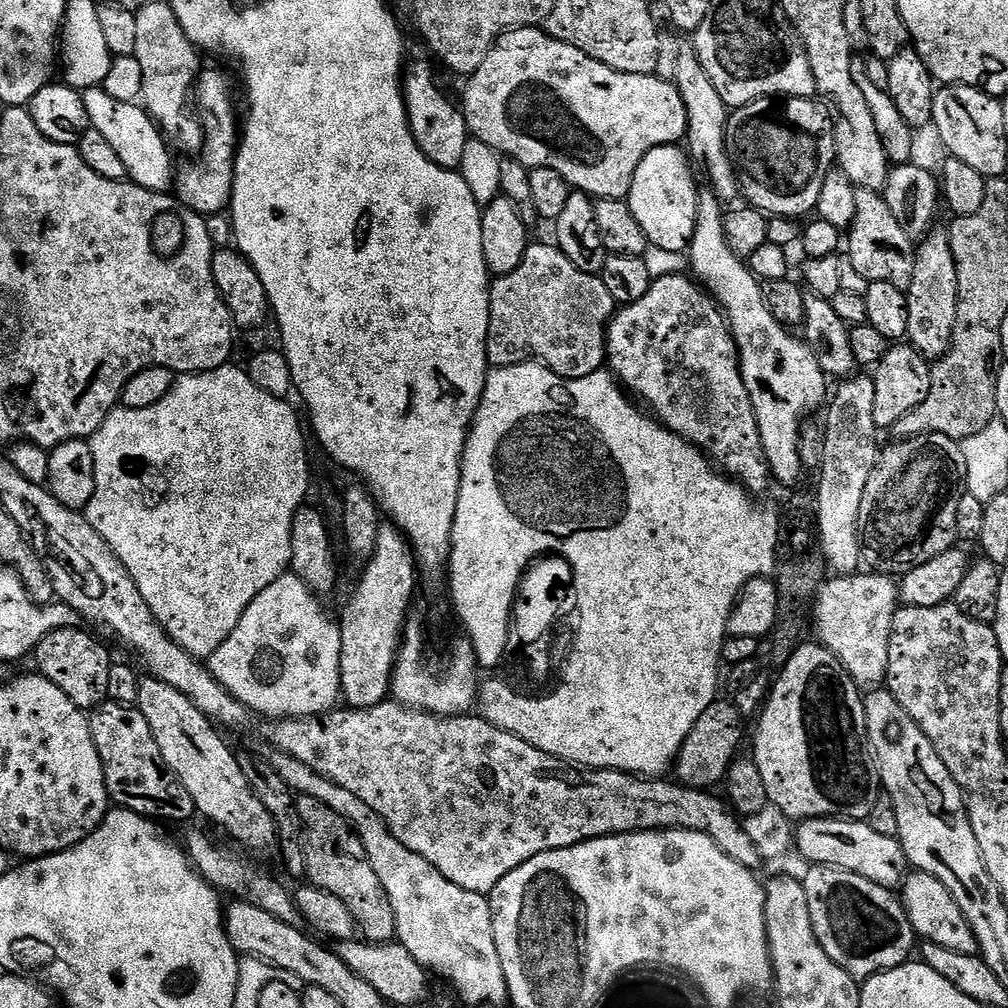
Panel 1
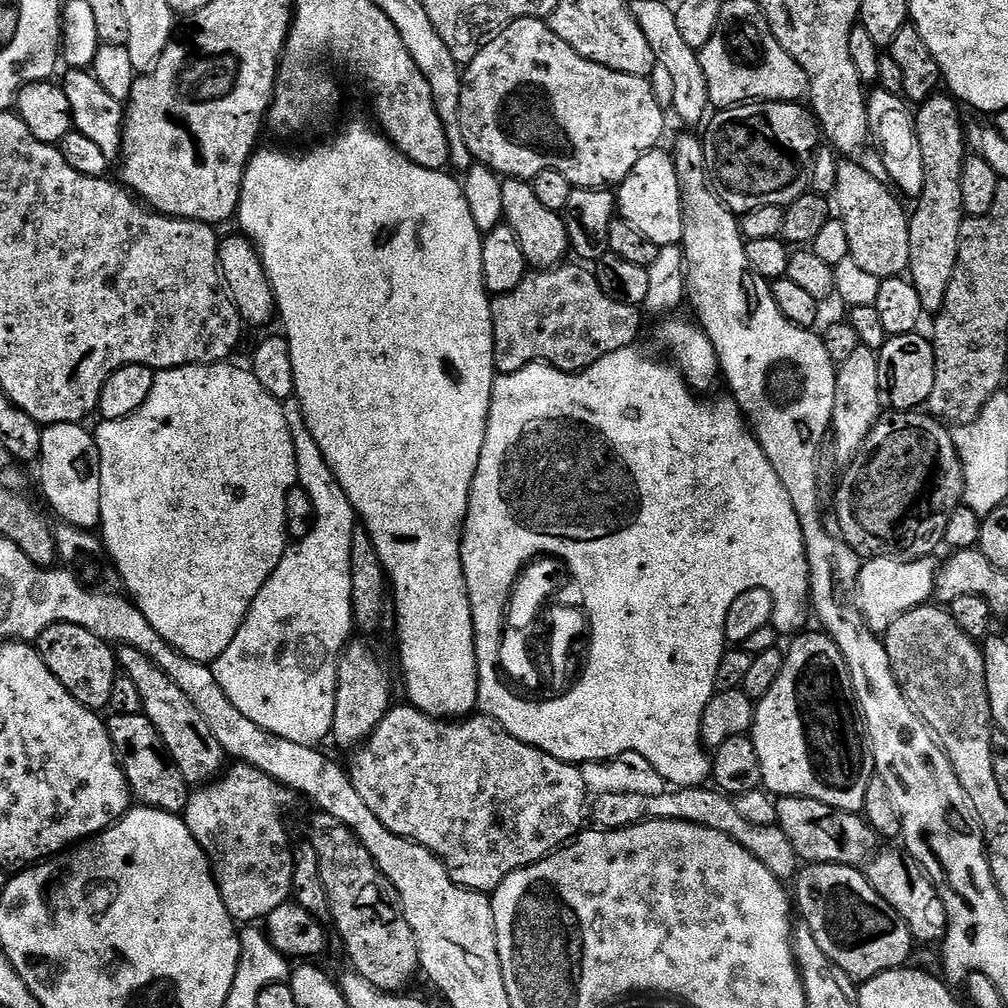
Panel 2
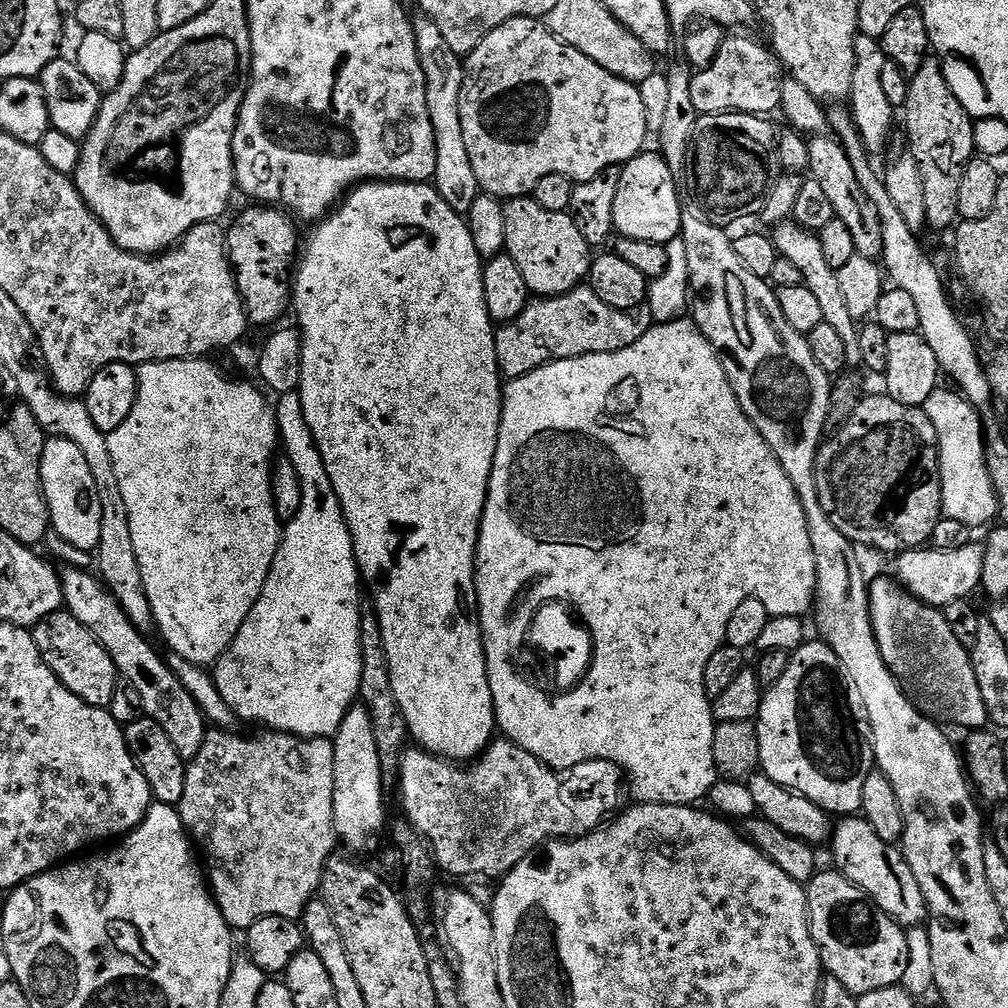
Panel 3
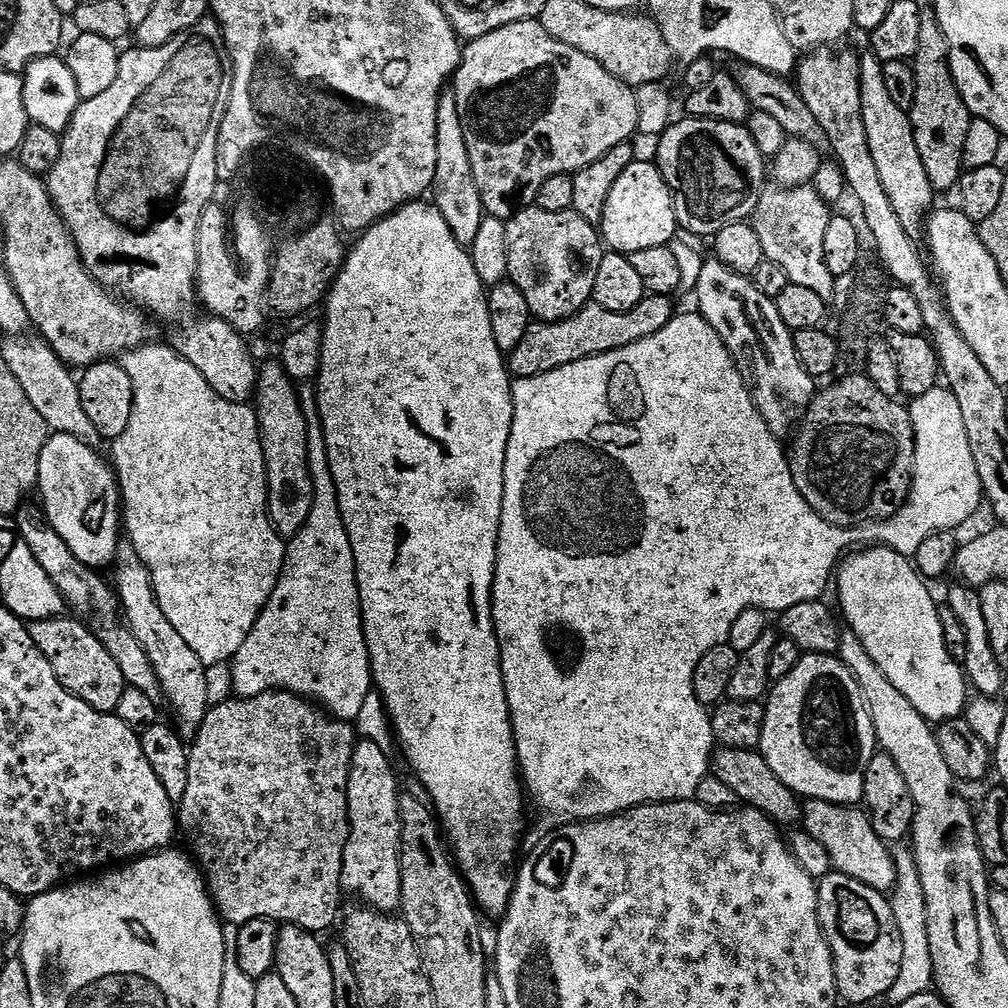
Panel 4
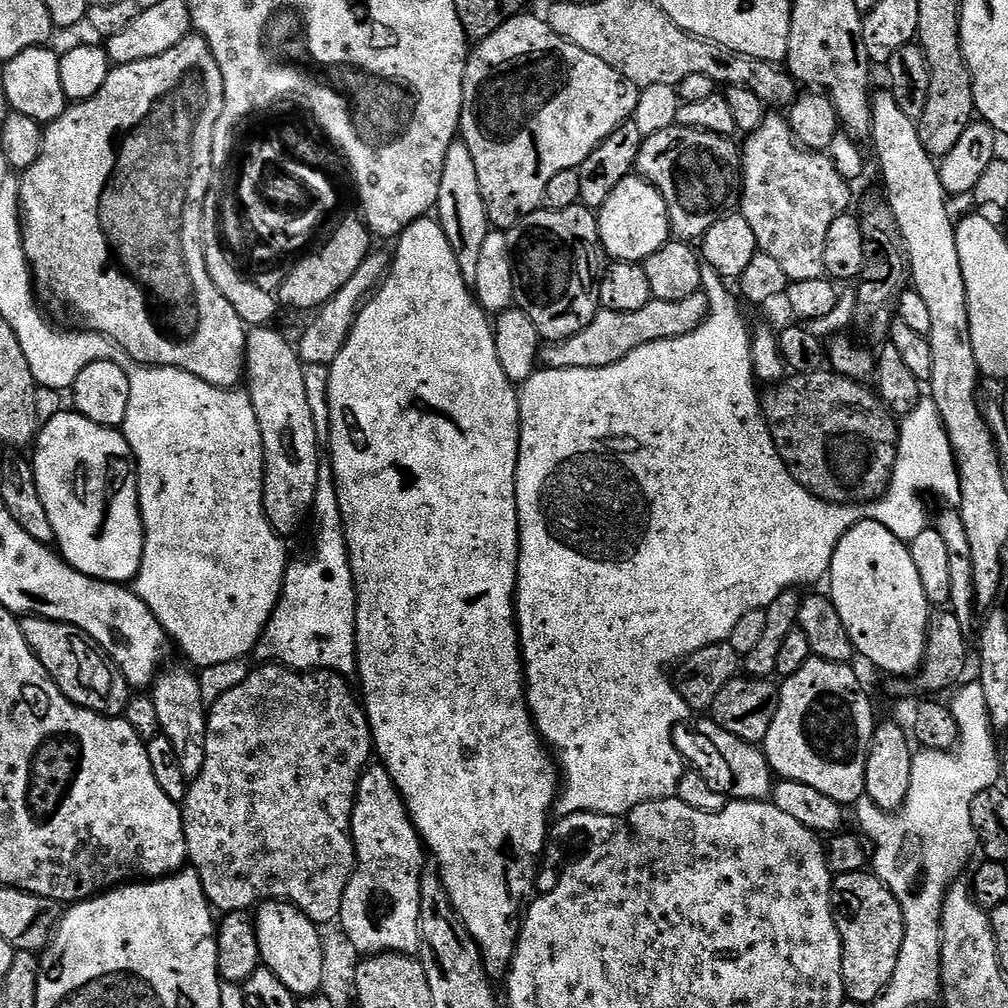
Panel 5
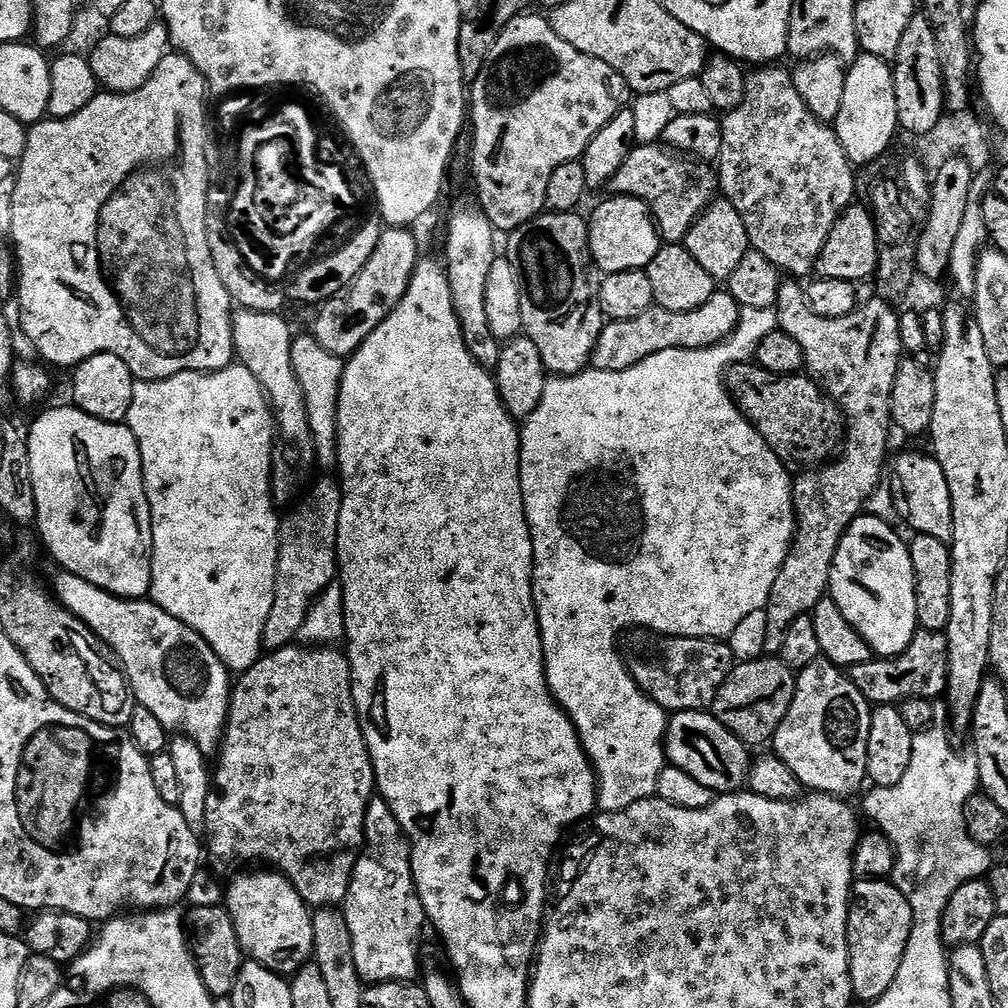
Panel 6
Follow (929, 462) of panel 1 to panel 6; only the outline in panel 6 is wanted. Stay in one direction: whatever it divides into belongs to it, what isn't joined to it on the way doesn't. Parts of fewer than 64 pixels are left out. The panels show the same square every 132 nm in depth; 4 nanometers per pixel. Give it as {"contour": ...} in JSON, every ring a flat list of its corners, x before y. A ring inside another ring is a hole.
{"contour":[[745,362,728,367,724,386,741,414,758,430,770,450,778,454,785,468,811,470,839,453,844,438,844,414,811,376,779,376,770,374,758,363]]}

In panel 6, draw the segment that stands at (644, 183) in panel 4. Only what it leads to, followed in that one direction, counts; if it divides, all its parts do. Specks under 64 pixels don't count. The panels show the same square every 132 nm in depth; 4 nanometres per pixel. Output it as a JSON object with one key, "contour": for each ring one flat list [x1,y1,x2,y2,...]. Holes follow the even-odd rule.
{"contour":[[633,196,607,197,596,209,592,216,587,217,588,237,592,260,601,273,621,272,622,270,647,269,648,263,658,254,662,246,662,237,652,219,652,212,642,200]]}

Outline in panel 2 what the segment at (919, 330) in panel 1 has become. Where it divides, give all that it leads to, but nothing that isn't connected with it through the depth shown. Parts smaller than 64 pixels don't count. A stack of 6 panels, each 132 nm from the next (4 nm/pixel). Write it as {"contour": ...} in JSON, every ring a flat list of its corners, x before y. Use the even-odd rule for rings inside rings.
{"contour":[[932,94,919,109,915,109,916,133,918,146,922,146,922,166,924,167,924,189,915,201,916,213,911,213,908,221,910,230,910,262,908,272,913,286,922,298,925,313,936,314,944,307,944,295,954,278,954,270,958,262,960,249,960,225,966,219,964,203,962,202,962,166,966,159,966,128,960,125,960,112,957,101,951,95]]}

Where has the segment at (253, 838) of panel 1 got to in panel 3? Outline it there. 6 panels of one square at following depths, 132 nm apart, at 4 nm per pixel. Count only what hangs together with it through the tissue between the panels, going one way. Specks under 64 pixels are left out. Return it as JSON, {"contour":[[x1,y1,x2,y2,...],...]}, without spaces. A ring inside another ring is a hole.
{"contour":[[68,568,60,572,60,585,64,595,63,607,74,618,78,618,78,622,82,622,82,626,86,626,86,630,94,634,94,638,103,646,106,654,110,654,123,683,134,686,134,690,138,690,145,717,158,722,158,726,166,730,166,738,174,742,174,750,178,750,178,754,185,762,193,760,198,750,202,750,202,742,206,735,204,713,200,711,191,694,182,686,179,676,172,671,169,661,163,660,152,649,152,644,148,641,149,637,133,626,120,603,112,597,104,581,93,573,92,576,80,568]]}

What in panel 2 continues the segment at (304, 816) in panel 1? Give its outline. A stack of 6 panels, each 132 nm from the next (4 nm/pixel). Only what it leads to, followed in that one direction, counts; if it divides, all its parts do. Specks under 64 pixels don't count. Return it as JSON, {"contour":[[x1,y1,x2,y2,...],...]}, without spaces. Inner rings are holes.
{"contour":[[316,814,312,820,312,841,310,847,316,853,316,861,320,867,322,886,328,896,327,911,332,914,336,923,336,932,344,943,344,952,348,955,351,967,366,982,378,986,384,992,399,993,407,986,412,975,420,968,420,955,414,934,406,922,397,897,392,893,392,883,380,873,372,855,364,849,363,844,355,839,345,824,338,818]]}

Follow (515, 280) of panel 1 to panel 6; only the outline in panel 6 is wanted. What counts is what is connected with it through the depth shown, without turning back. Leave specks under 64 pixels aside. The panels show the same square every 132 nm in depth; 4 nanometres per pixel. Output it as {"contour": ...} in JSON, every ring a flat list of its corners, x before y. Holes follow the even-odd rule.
{"contour":[[718,290,710,298,710,302,698,306,698,310,686,310,682,314,674,314,674,310,662,310,654,306,650,310,646,310,646,314,638,314,638,318,608,320,592,351,591,367,598,372,630,370,630,366,650,358,650,354,662,354,662,350,670,350,671,348,702,350,709,348,728,339,728,335,736,329,736,321,739,320,740,313,740,303,728,291]]}

